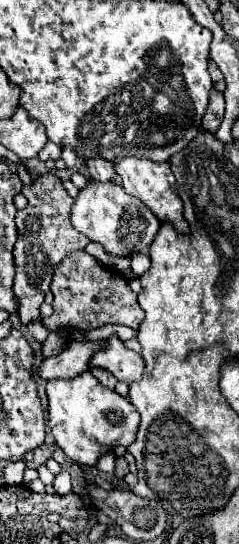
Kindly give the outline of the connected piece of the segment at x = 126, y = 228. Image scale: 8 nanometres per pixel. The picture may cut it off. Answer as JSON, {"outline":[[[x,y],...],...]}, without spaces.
{"outline":[[[90,177],[86,187],[80,189],[78,197],[74,199],[70,219],[80,233],[84,233],[94,243],[102,243],[112,255],[136,255],[144,251],[150,247],[160,229],[158,217],[140,199],[128,195],[124,187],[114,181],[98,183]]]}

